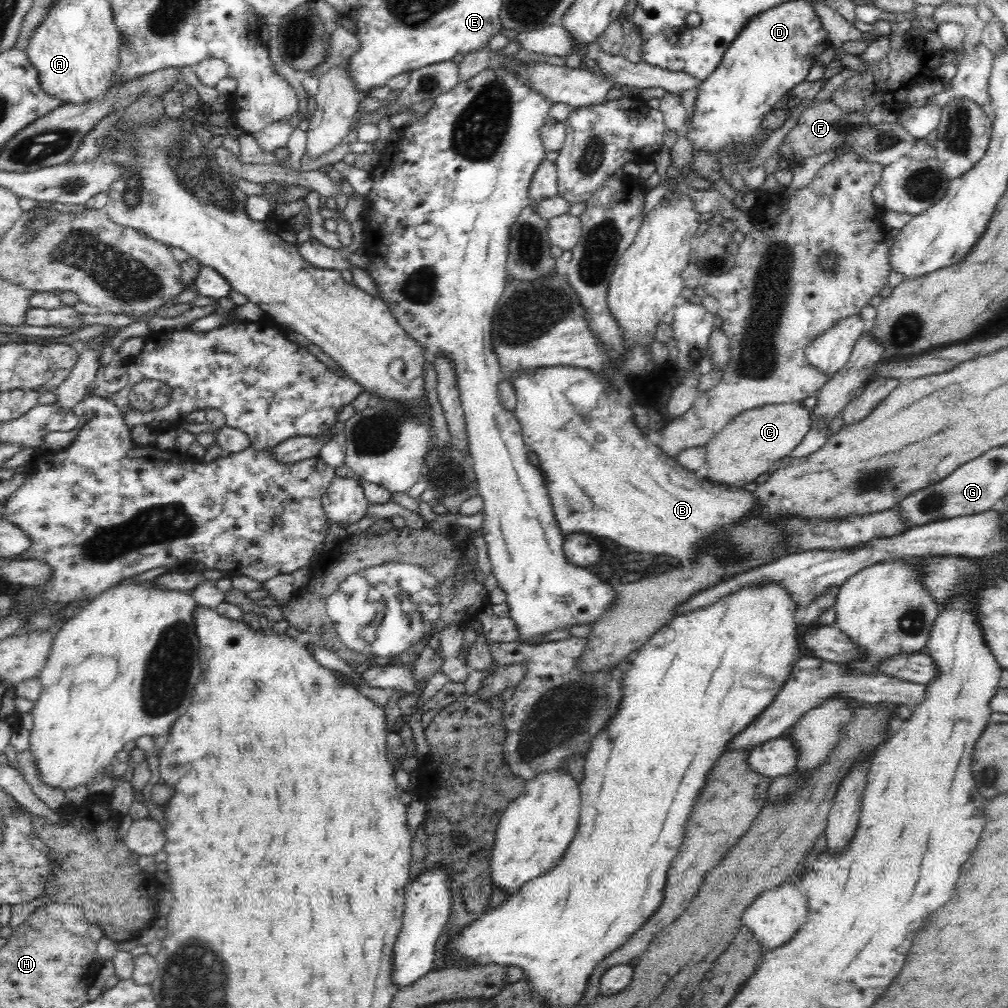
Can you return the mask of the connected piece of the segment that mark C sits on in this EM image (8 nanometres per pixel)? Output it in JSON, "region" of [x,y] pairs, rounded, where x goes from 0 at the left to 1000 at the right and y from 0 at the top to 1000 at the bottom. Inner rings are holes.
{"region":[[[795,400],[762,402],[758,405],[742,407],[722,420],[711,429],[699,442],[699,465],[695,469],[704,477],[737,484],[744,478],[754,477],[762,471],[777,453],[782,452],[793,440],[804,426],[805,409]]]}

